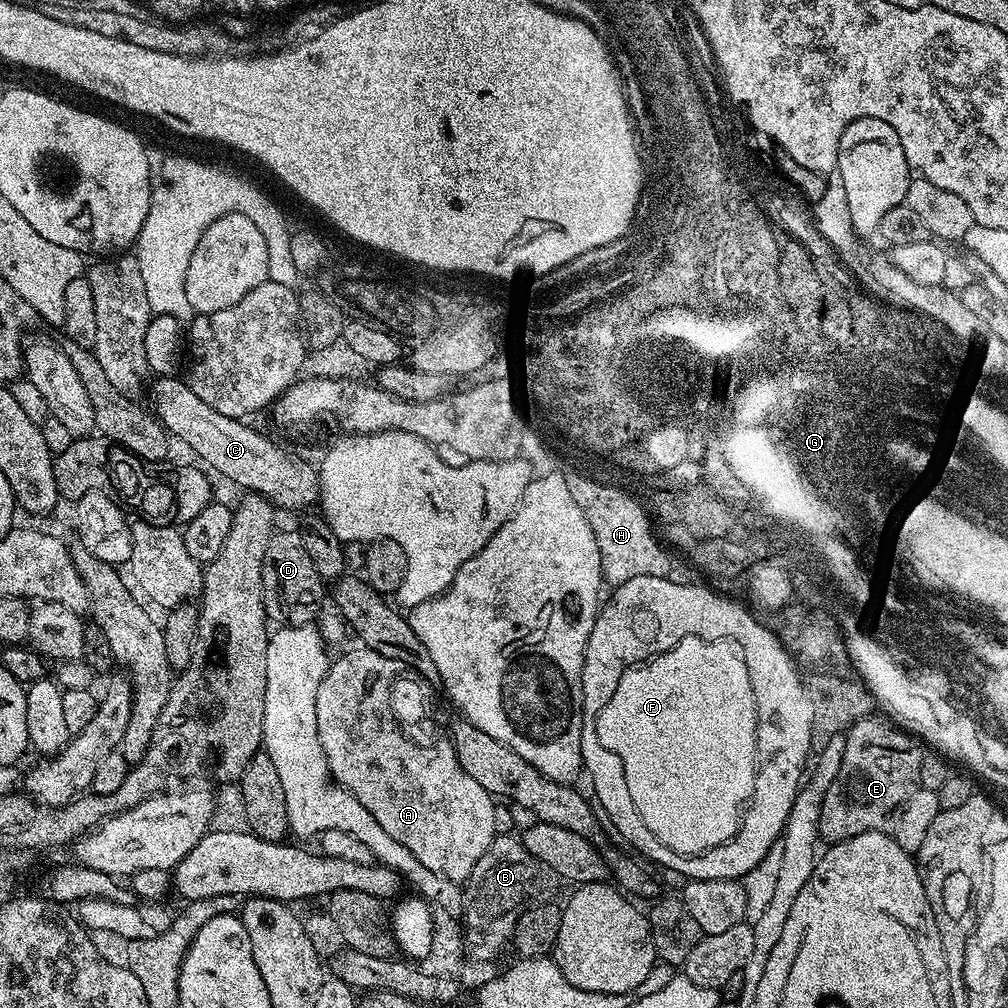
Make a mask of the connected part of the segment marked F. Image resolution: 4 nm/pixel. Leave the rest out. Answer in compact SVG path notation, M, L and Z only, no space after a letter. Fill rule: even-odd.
M699 635L687 636L681 644L674 646L674 650L663 652L653 660L645 660L643 664L628 668L626 674L622 674L618 682L618 690L614 690L614 698L606 702L606 710L602 710L598 718L598 738L602 738L602 746L606 746L606 750L614 750L614 754L618 754L626 774L626 786L630 786L630 798L634 798L634 806L638 814L642 814L642 822L646 822L646 830L650 830L650 834L654 834L658 842L666 842L670 850L687 856L702 856L705 852L711 852L714 846L725 844L740 828L742 813L751 800L754 790L758 753L755 744L748 744L748 740L732 740L732 732L740 732L748 716L756 716L754 690L750 682L750 674L746 670L746 662L731 643L722 640L705 640Z

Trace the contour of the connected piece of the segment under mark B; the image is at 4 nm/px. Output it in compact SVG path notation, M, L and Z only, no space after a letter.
M496 835L491 846L486 850L486 854L482 854L482 858L478 858L474 870L468 875L462 888L464 894L463 943L468 956L474 959L495 961L497 959L495 956L499 954L504 944L506 946L511 941L514 926L525 908L535 905L545 898L555 897L552 895L556 892L556 883L558 883L556 873L550 866L546 866L546 862L538 862L538 858L534 858L534 854L530 854L530 850L526 850L523 839L516 837L515 840L512 836Z

